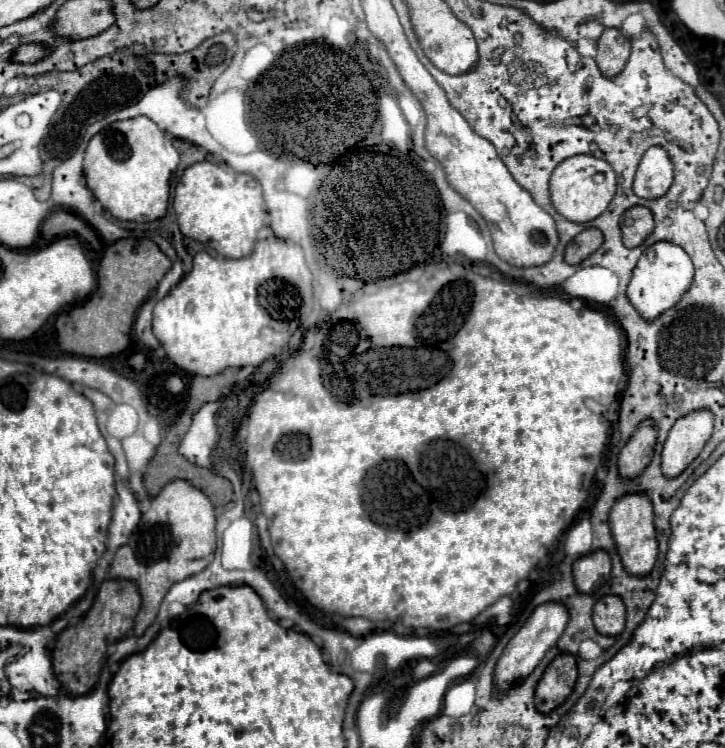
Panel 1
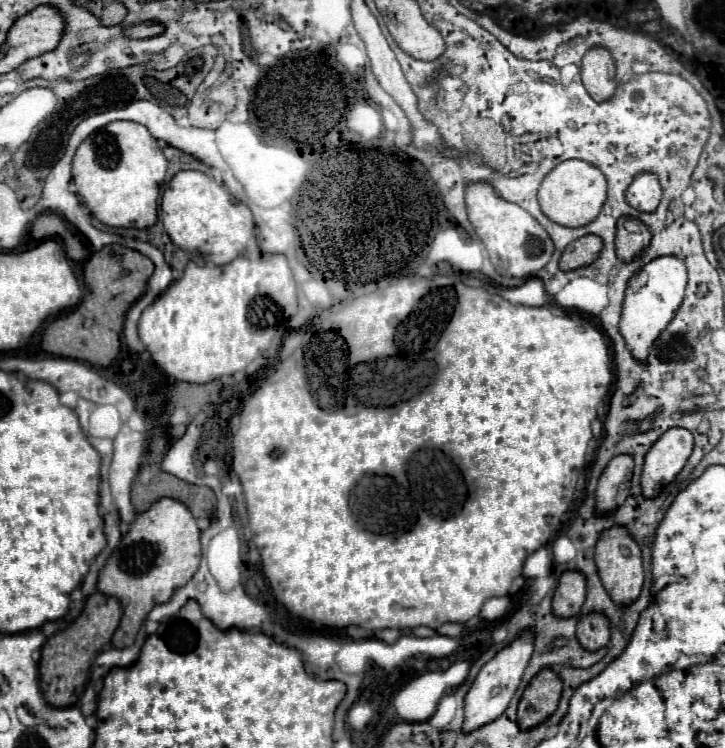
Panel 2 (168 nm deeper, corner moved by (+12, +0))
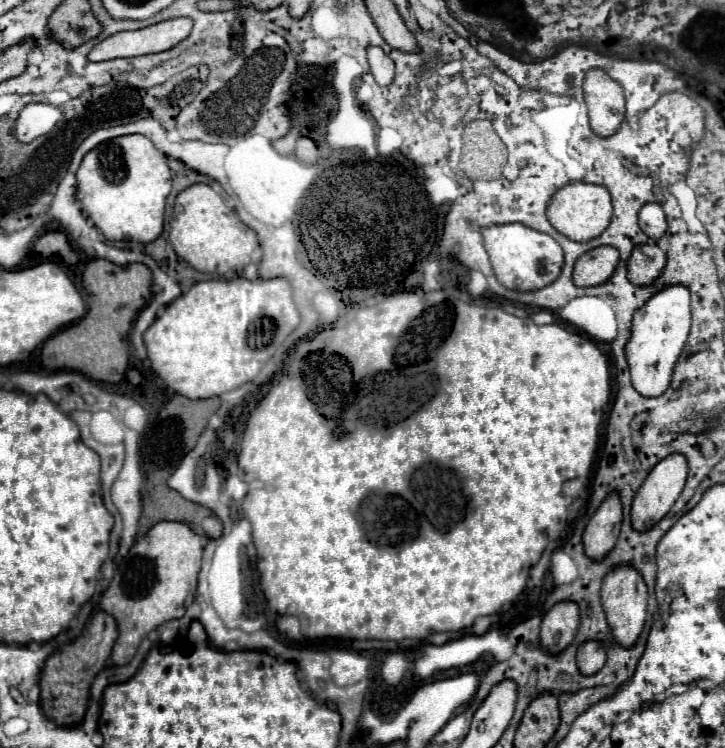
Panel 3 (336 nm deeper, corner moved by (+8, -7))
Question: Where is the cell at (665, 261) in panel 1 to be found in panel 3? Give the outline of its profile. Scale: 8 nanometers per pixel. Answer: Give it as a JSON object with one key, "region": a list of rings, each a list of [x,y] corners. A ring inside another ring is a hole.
{"region":[[[682,285],[664,287],[644,307],[634,313],[632,339],[626,345],[626,357],[632,373],[632,385],[642,397],[660,397],[670,385],[676,361],[690,333],[690,293]]]}

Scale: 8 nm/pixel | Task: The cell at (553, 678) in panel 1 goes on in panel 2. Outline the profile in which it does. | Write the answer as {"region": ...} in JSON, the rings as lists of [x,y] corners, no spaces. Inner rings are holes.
{"region":[[[552,668],[540,670],[526,686],[518,704],[518,726],[522,730],[534,728],[544,722],[558,706],[562,680]]]}

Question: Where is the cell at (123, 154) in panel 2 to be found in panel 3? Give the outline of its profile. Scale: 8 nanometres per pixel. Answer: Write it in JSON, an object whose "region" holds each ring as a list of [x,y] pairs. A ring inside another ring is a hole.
{"region":[[[126,135],[94,147],[78,173],[78,201],[108,241],[150,243],[164,231],[164,207],[172,189],[166,155],[144,135]]]}

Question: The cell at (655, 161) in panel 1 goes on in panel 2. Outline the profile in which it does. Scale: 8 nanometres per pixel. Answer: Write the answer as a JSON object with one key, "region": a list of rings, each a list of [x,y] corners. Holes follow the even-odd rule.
{"region":[[[636,174],[636,178],[626,190],[628,204],[640,212],[656,210],[660,196],[662,190],[660,190],[660,182],[656,182],[656,174]]]}

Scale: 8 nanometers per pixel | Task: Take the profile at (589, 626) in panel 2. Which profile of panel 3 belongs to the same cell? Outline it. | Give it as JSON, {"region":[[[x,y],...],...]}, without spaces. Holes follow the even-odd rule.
{"region":[[[586,641],[578,647],[578,657],[576,657],[578,669],[582,675],[594,675],[598,673],[604,663],[606,663],[606,651],[600,641]]]}

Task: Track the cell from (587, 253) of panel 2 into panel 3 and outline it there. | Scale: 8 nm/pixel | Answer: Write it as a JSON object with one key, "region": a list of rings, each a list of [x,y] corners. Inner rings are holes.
{"region":[[[608,245],[584,253],[574,265],[574,285],[592,287],[606,283],[612,277],[618,261],[620,261],[618,251]]]}

